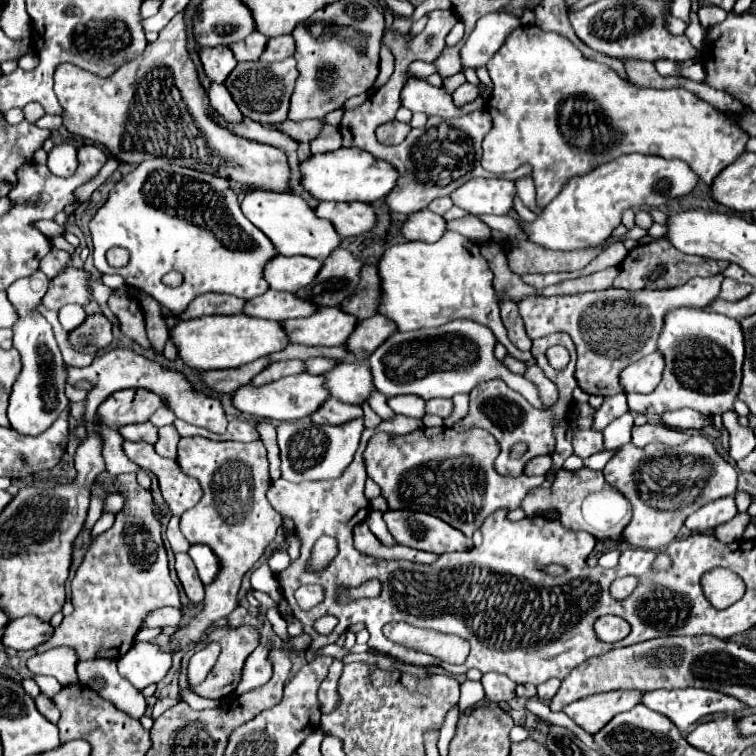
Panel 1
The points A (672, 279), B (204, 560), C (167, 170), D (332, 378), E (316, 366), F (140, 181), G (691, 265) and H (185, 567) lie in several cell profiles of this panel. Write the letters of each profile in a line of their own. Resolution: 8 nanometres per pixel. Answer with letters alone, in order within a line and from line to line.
A G
B
C F
D
E
H

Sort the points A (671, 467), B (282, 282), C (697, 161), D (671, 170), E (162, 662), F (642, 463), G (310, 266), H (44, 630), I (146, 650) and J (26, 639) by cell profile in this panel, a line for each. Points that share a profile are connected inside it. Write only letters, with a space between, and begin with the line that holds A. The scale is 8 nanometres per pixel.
A F
B G
C
D
E I
H J

